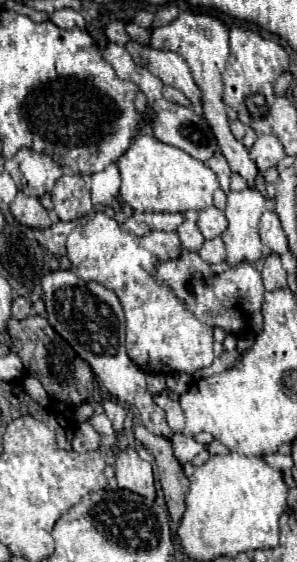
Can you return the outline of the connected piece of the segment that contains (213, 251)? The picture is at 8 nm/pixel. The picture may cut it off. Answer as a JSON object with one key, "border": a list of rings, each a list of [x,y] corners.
{"border":[[[214,238],[214,240],[206,240],[202,244],[202,248],[198,250],[200,258],[206,262],[206,264],[220,264],[224,262],[226,258],[226,248],[224,248],[224,242],[222,238]]]}

